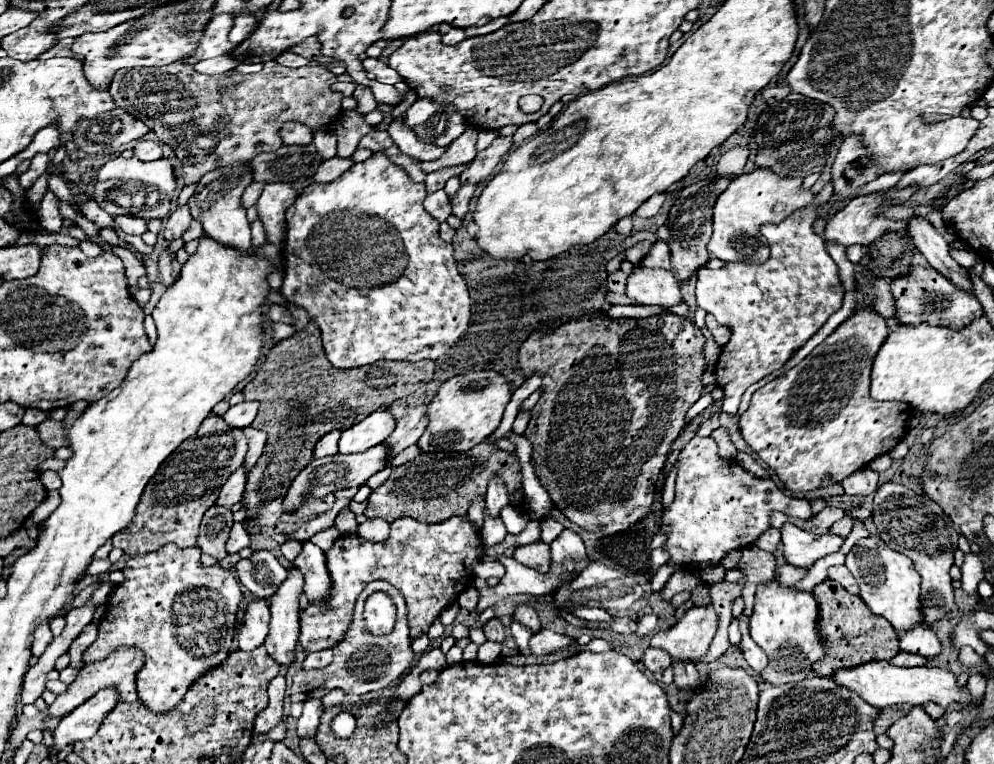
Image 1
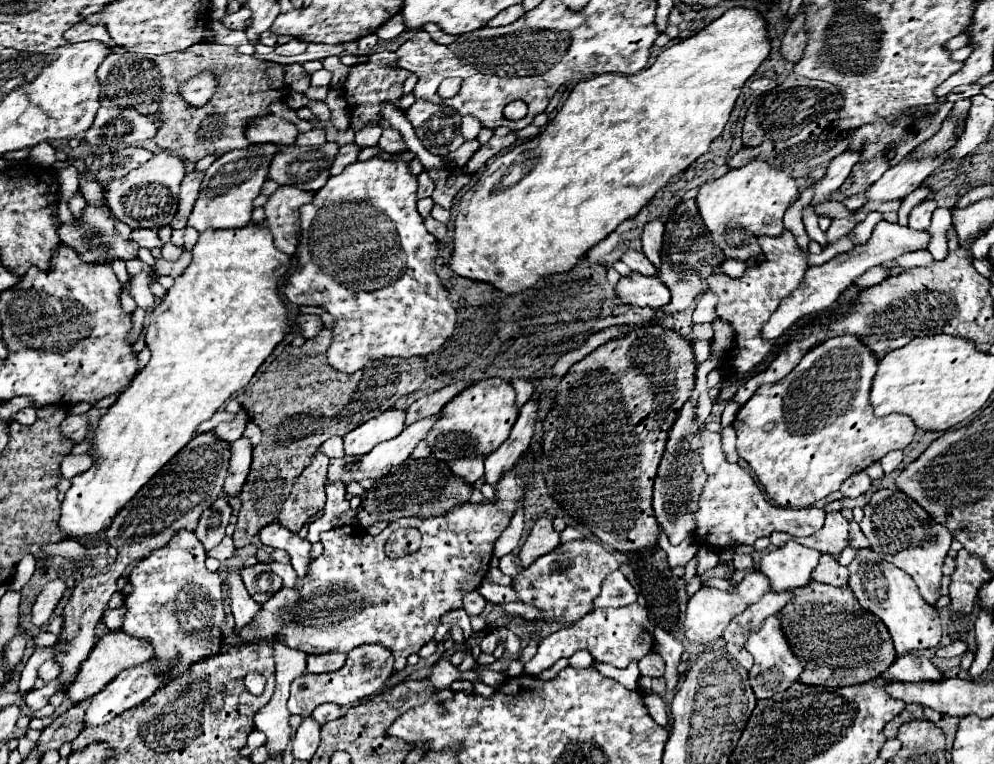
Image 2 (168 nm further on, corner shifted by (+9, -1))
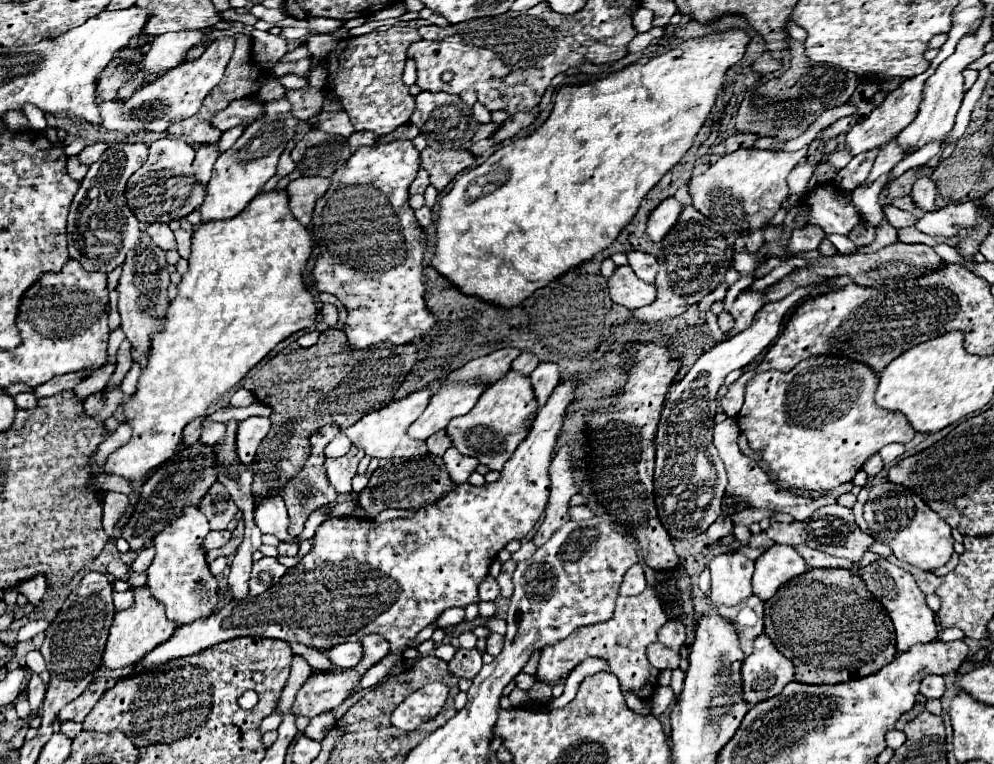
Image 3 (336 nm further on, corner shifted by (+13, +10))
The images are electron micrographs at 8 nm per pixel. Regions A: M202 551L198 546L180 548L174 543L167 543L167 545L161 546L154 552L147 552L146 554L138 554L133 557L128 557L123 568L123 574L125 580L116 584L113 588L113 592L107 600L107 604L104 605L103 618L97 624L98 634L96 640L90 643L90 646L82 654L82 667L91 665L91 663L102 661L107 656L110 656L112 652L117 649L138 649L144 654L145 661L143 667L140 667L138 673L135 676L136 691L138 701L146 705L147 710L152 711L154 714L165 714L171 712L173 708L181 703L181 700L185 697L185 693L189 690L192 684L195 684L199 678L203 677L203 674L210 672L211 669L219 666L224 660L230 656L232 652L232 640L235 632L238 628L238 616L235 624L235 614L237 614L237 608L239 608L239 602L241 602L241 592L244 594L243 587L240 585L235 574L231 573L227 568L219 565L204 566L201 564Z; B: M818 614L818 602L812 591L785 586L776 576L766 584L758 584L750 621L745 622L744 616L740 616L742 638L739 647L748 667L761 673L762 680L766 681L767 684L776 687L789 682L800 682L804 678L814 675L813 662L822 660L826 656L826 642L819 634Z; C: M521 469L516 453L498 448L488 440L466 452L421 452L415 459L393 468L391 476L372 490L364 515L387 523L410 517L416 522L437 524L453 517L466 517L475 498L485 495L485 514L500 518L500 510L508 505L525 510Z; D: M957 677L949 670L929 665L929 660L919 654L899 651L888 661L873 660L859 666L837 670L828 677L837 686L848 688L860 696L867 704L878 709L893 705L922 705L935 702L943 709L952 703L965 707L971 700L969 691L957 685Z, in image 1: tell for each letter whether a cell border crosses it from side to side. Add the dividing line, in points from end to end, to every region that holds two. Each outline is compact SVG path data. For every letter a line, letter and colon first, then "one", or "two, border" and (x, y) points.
A: one
B: two, border (747, 622), (750, 637), (767, 657), (767, 664), (762, 672)
C: two, border (485, 494), (487, 484), (497, 476), (507, 490), (509, 504)
D: two, border (887, 661), (894, 665), (907, 667), (928, 664)

